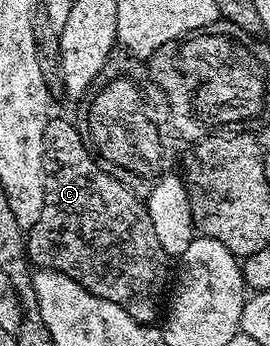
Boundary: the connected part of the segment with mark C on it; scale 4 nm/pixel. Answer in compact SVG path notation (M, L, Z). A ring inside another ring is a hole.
M50 118L47 122L47 130L43 130L43 162L45 163L45 205L39 214L39 222L35 222L35 226L28 229L25 237L25 250L30 265L36 266L41 270L63 274L67 278L79 282L79 286L83 286L91 294L95 294L107 302L115 302L115 306L127 310L127 314L131 314L131 318L135 318L140 324L153 324L154 321L156 321L156 316L158 315L158 319L158 317L162 315L163 305L167 300L167 288L165 292L165 283L167 283L168 280L170 283L171 280L171 268L169 272L171 257L165 253L163 246L159 246L159 237L155 235L155 226L151 222L151 214L149 213L146 201L142 199L138 193L134 192L132 188L128 188L123 182L119 182L115 179L112 171L102 167L97 157L94 156L87 145L85 145L85 137L82 129L78 127L78 125L76 128L69 120Z

